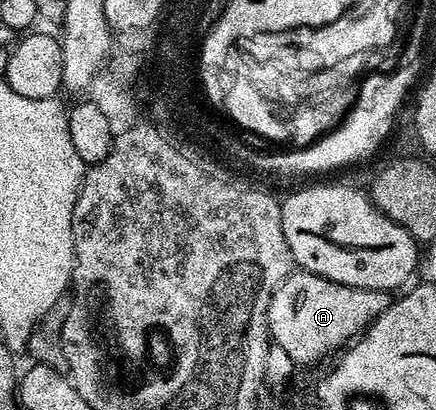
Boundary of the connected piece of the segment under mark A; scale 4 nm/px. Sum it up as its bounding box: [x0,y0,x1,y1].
[268,271,393,366]

